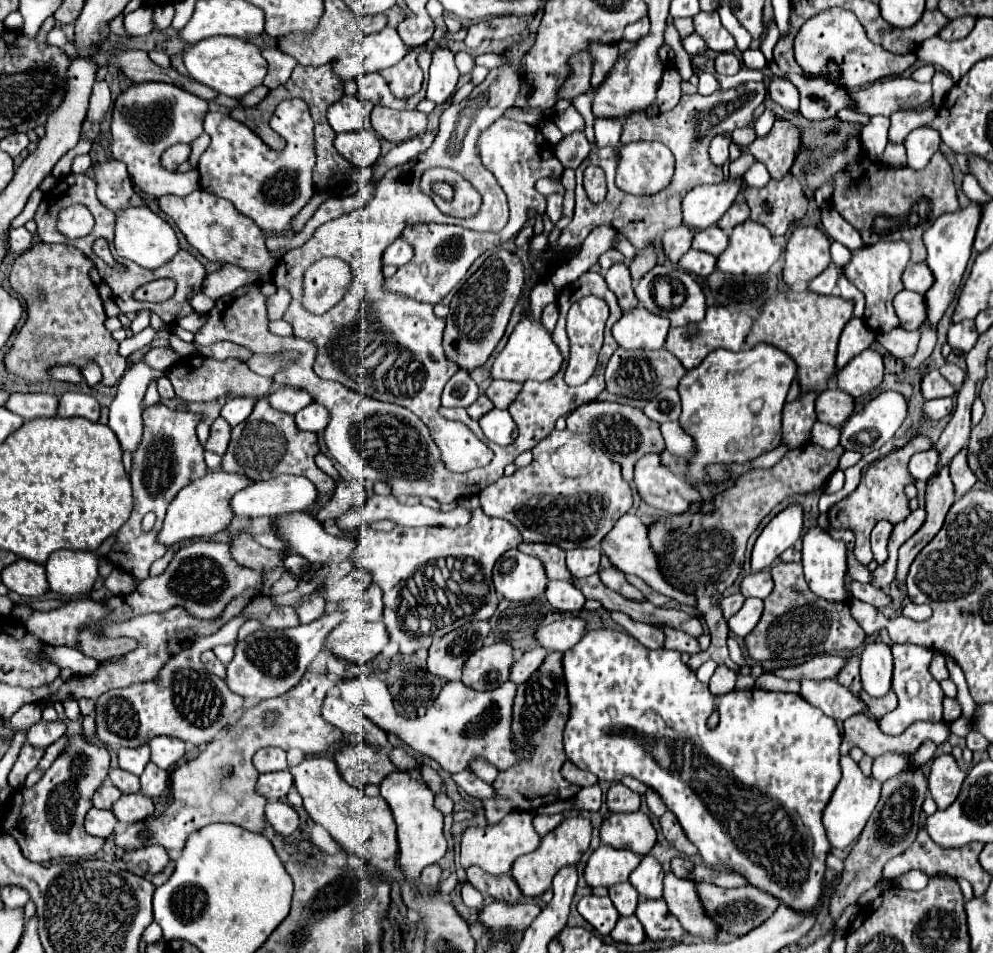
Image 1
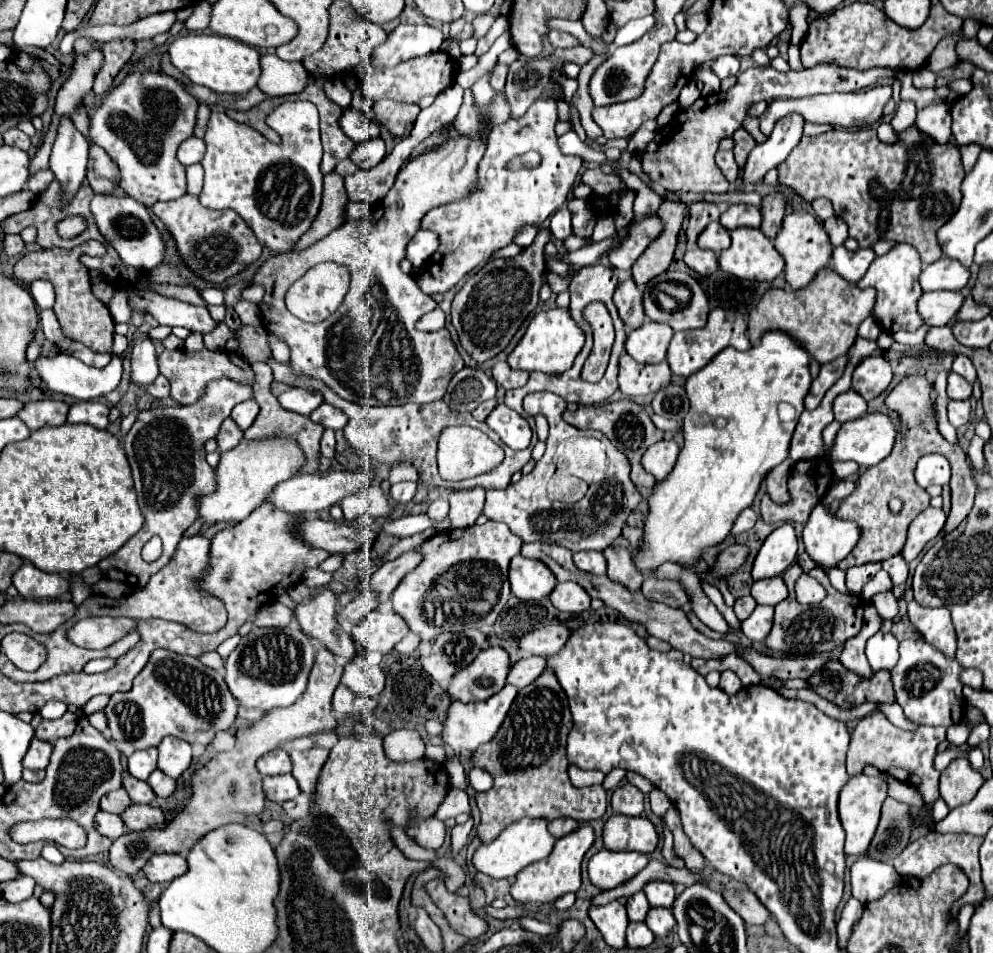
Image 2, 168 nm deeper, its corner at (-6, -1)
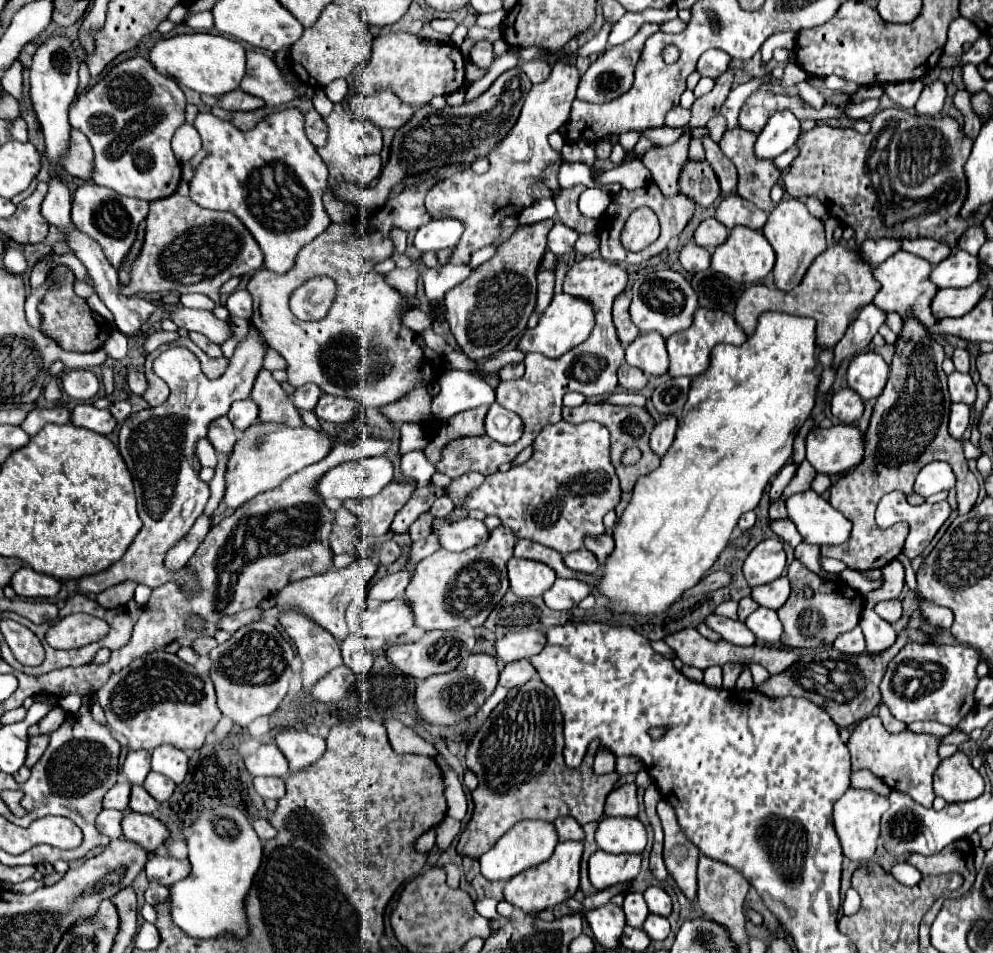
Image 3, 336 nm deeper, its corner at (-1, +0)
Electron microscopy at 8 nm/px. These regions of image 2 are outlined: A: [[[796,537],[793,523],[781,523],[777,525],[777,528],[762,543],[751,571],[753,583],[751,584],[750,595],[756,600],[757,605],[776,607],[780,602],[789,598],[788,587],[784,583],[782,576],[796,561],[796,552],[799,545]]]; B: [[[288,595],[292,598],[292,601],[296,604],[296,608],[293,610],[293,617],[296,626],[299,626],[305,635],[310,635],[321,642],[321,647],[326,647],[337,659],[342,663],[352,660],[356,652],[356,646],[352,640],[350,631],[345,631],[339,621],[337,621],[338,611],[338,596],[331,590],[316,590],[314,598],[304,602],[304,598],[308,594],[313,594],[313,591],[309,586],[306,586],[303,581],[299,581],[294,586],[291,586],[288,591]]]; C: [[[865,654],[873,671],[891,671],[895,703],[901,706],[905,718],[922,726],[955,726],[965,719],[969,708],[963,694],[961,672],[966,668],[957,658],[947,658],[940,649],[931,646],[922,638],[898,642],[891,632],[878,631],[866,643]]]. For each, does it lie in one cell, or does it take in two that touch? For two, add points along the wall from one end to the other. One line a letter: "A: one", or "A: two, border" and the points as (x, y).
A: two, border (781, 576), (773, 575), (753, 581)
B: one
C: two, border (899, 643), (898, 658), (892, 670)

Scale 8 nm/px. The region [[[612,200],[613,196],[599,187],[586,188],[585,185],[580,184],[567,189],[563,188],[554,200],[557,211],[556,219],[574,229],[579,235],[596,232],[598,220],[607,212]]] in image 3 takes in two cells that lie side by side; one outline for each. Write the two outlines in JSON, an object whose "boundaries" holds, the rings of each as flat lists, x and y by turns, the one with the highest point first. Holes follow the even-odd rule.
{"boundaries":[[[583,184,567,189,563,188,554,200,557,211,556,219,574,229,579,235,596,232,598,226,598,220,585,217,579,211,578,199,585,188]],[[599,187,585,188,578,199,579,211,585,217,599,220,607,212,613,196]]]}

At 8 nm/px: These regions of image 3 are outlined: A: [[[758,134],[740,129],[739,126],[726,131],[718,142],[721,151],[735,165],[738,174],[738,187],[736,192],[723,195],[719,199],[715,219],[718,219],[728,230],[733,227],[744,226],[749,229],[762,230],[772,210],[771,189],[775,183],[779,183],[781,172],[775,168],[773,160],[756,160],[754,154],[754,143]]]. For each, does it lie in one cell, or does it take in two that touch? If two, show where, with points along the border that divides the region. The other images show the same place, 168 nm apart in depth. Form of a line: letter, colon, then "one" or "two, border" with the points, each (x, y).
A: two, border (735, 193), (738, 193), (768, 213)

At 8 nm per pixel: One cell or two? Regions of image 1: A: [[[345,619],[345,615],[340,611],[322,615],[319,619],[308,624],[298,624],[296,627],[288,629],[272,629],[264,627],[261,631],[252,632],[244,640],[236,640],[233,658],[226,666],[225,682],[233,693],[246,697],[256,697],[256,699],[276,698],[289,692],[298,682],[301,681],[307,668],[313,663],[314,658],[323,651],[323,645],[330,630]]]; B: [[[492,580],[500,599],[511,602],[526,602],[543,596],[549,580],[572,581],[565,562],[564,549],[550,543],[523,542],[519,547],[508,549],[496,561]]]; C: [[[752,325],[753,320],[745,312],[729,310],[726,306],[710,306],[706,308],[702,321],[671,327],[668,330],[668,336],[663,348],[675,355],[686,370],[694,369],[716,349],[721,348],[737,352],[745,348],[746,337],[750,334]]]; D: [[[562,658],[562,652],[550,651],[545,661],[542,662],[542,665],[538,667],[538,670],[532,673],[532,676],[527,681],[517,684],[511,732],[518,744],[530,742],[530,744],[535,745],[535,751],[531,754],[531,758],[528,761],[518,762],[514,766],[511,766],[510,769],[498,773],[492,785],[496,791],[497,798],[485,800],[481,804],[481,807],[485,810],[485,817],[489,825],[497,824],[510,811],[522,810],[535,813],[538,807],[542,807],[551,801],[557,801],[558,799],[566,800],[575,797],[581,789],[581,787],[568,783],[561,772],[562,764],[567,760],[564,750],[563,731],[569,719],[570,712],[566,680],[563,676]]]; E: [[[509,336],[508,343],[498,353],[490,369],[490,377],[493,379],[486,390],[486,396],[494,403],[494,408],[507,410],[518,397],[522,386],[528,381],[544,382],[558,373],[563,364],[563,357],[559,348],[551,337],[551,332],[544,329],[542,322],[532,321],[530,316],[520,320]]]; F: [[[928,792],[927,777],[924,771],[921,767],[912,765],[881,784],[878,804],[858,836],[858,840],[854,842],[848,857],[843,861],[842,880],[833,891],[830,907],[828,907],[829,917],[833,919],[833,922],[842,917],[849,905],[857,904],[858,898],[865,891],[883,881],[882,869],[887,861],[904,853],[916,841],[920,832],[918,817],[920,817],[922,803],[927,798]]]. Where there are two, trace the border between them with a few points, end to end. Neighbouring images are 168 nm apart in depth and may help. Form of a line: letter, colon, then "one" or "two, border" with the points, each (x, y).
A: one
B: two, border (516, 548), (526, 554), (535, 556), (541, 562), (548, 580)
C: one
D: one
E: two, border (493, 380), (511, 380), (522, 384)
F: one

